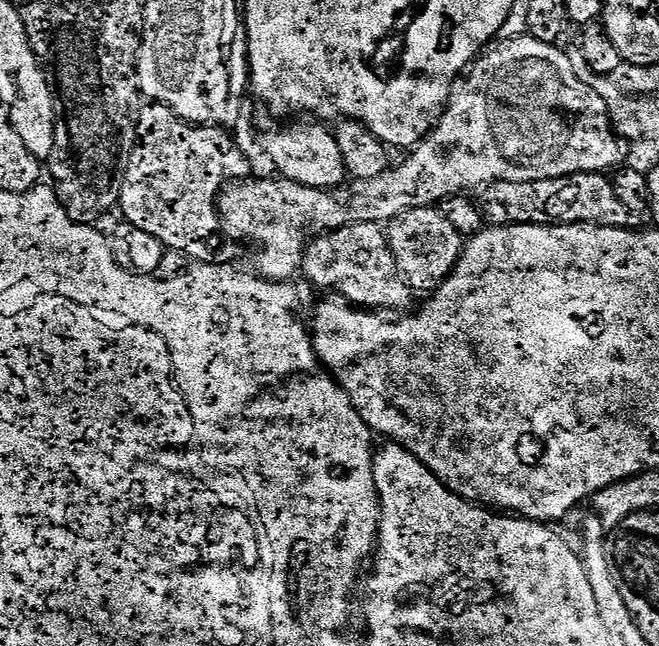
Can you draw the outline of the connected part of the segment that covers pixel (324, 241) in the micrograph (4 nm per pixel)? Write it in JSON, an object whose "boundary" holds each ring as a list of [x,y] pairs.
{"boundary":[[[350,224],[315,237],[303,249],[302,276],[314,287],[329,288],[329,293],[361,310],[393,308],[393,313],[400,314],[413,307],[414,293],[401,276],[379,224]]]}

